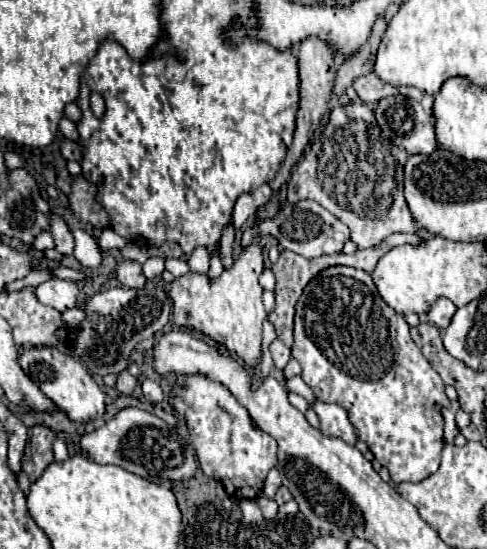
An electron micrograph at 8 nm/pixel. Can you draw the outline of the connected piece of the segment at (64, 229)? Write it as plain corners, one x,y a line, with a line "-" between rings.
55,213
51,215
51,235
55,239
55,249
61,255
71,255
73,253
73,235
71,235
67,223
61,217
57,217

